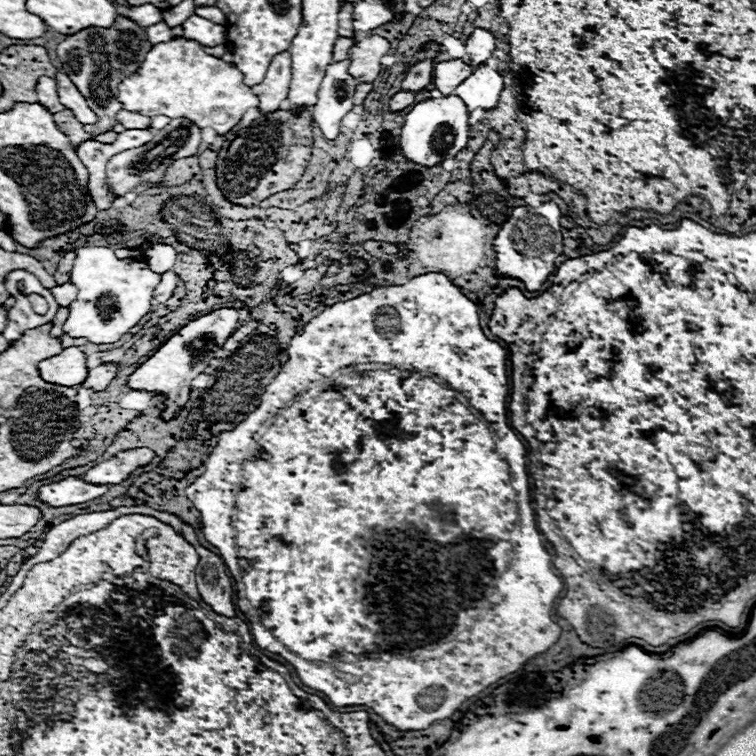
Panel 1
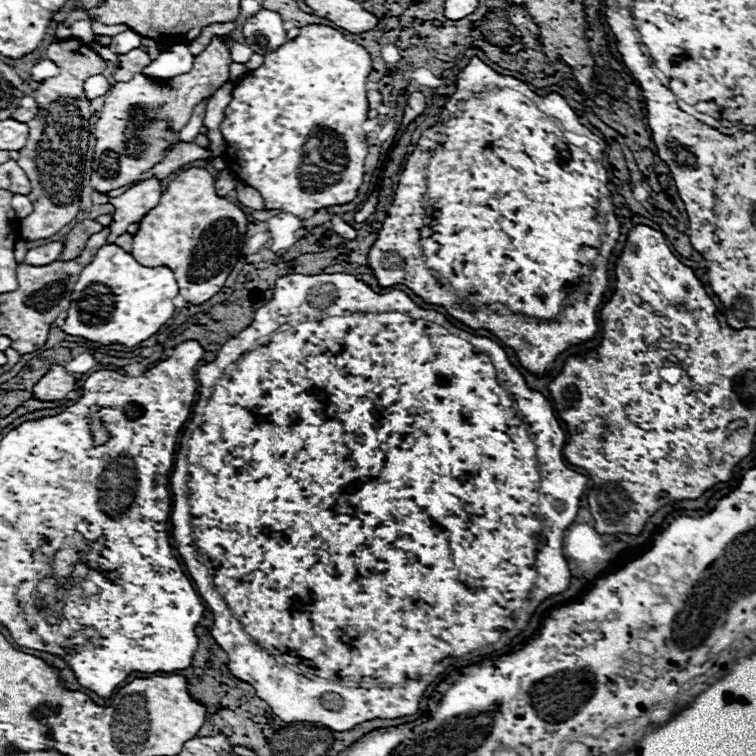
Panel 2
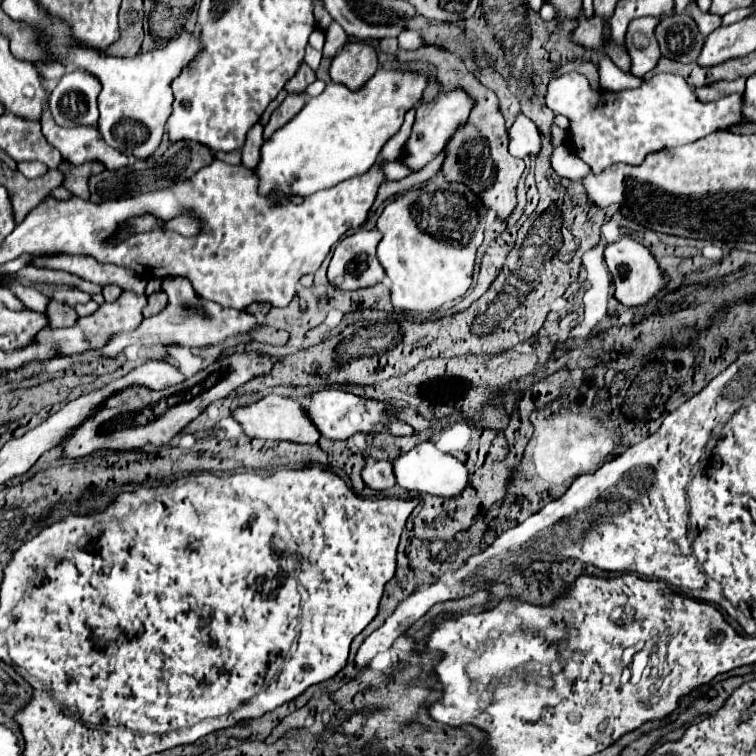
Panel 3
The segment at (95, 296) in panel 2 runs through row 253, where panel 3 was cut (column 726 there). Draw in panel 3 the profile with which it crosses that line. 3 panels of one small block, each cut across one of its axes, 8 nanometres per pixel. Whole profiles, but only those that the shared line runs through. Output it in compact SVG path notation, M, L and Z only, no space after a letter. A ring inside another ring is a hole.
M568 72L550 82L546 104L554 112L570 118L570 146L594 174L600 174L618 162L638 164L650 152L678 148L716 130L726 130L730 124L750 122L740 114L742 94L730 94L716 102L702 104L694 98L694 90L678 74L654 74L648 82L634 90L596 92L590 88L586 76Z

